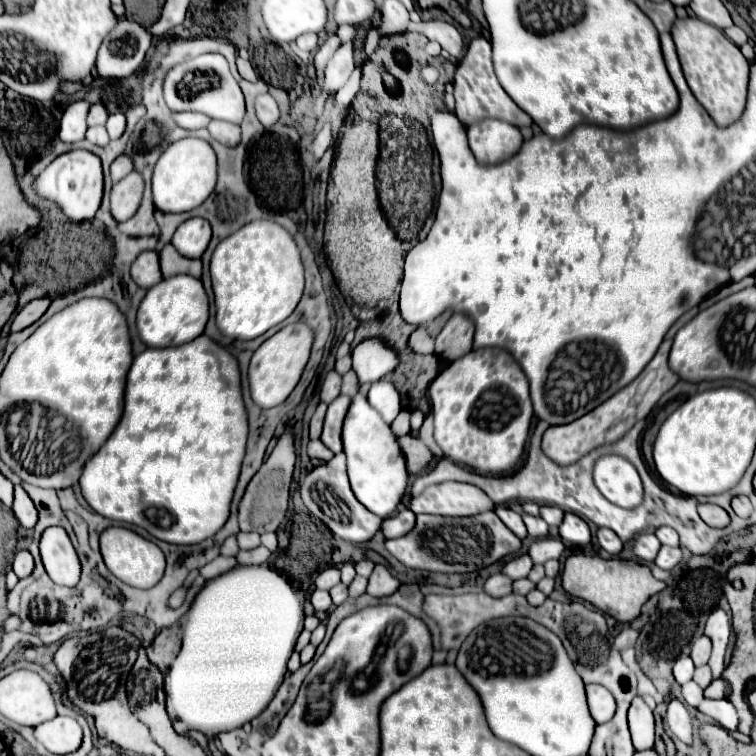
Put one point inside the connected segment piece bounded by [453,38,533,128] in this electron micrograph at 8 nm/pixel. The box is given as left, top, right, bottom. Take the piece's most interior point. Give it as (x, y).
(478, 94)

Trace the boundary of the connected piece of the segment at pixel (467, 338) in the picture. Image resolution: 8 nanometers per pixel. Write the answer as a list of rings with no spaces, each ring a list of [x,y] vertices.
[[[461,312],[453,314],[435,338],[437,358],[453,362],[453,360],[465,356],[471,350],[473,332],[475,332],[475,324],[469,316],[461,314]]]

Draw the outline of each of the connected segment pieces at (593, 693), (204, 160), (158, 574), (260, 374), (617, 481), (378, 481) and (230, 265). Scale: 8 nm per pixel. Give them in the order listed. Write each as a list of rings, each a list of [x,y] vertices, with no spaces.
[[[587,684],[587,702],[589,702],[591,716],[597,724],[609,722],[617,708],[613,694],[601,684]]]
[[[183,138],[173,142],[153,170],[153,200],[163,212],[189,212],[201,206],[217,184],[217,156],[209,142],[201,138]]]
[[[107,528],[101,534],[101,554],[103,560],[107,564],[107,568],[111,570],[111,574],[115,574],[121,582],[133,586],[133,588],[151,588],[155,586],[165,572],[165,556],[161,552],[161,548],[157,544],[153,544],[151,540],[145,540],[143,536],[139,536],[133,530],[127,528]]]
[[[287,324],[275,336],[265,340],[253,354],[249,364],[249,388],[251,398],[261,408],[273,408],[287,400],[297,386],[313,346],[313,330],[307,324]]]
[[[603,456],[593,470],[595,486],[613,504],[637,508],[643,502],[643,484],[631,462],[621,456]]]
[[[363,394],[353,396],[351,408],[343,424],[343,446],[347,454],[347,470],[349,470],[351,488],[357,500],[381,518],[393,514],[393,510],[405,496],[409,472],[407,472],[403,452],[399,450],[397,436],[391,432],[391,426],[383,422],[381,414],[369,406]]]
[[[253,220],[219,242],[211,258],[217,328],[237,340],[253,340],[281,324],[301,300],[305,276],[293,236],[271,220]]]

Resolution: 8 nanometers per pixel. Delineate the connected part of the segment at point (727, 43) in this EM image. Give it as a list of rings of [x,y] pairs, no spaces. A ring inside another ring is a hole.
[[[683,18],[673,24],[673,40],[677,46],[677,54],[683,66],[685,80],[693,92],[693,96],[703,104],[709,116],[719,126],[729,126],[745,110],[747,96],[747,78],[749,78],[749,62],[741,54],[741,50],[715,26],[699,20],[699,18]]]

